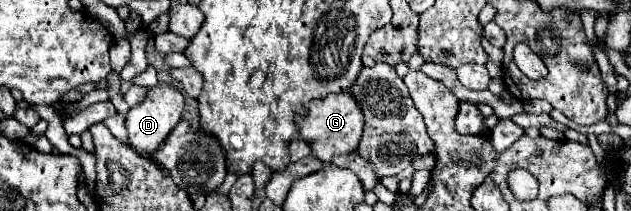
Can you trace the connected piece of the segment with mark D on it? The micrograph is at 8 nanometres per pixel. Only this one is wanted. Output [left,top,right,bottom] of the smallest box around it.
[125,83,183,155]

